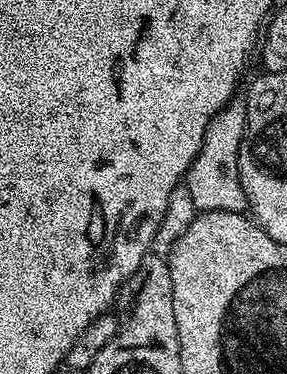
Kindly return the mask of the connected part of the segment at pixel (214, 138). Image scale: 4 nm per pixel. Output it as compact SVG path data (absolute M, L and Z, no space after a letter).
M240 98L229 100L228 105L213 116L206 126L202 146L194 162L188 167L186 187L194 206L200 212L238 212L246 208L244 191L238 178L238 150L244 141L244 127L248 113L245 101Z

